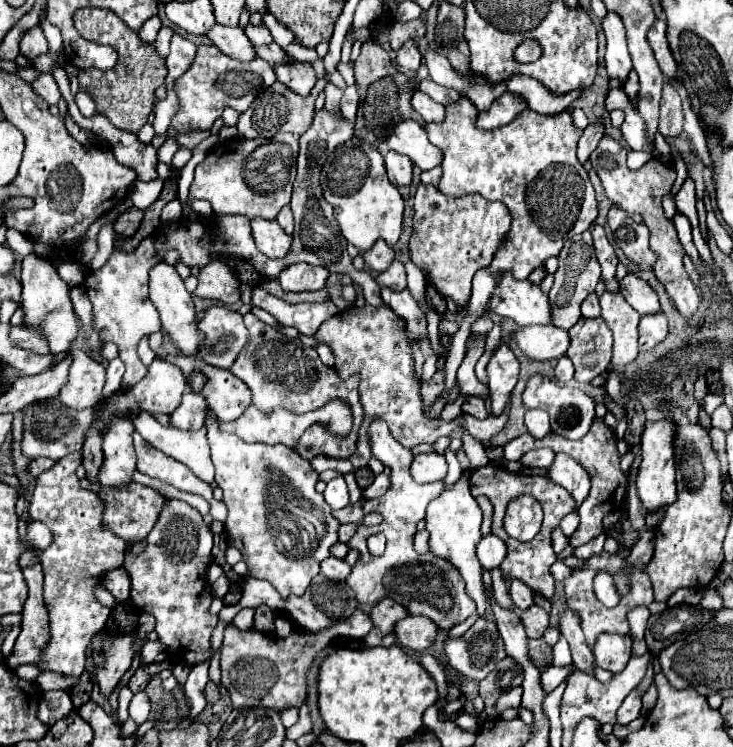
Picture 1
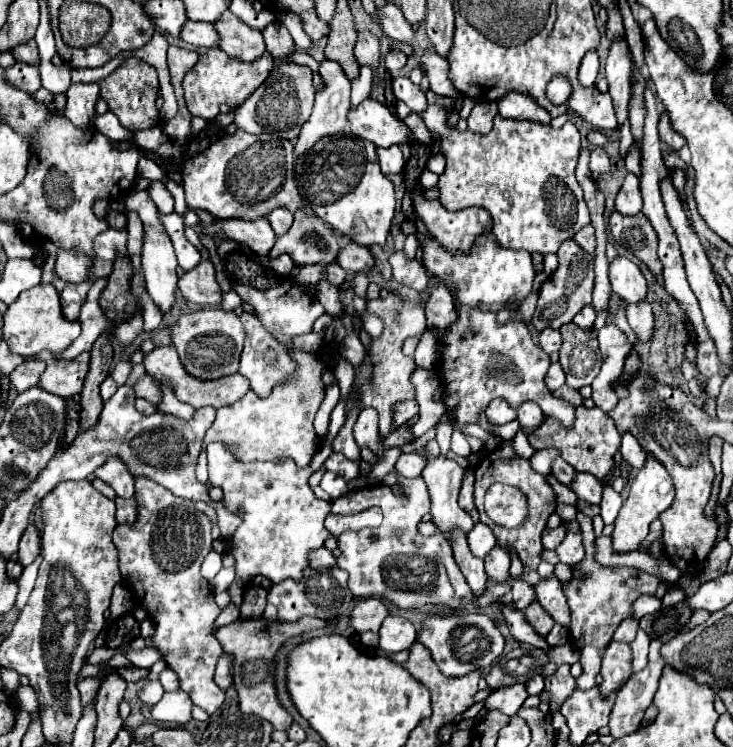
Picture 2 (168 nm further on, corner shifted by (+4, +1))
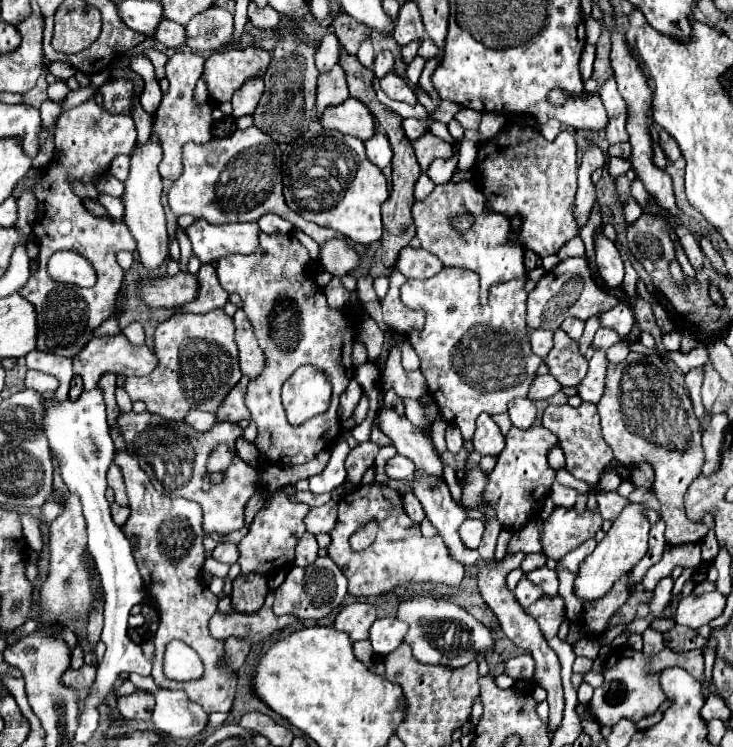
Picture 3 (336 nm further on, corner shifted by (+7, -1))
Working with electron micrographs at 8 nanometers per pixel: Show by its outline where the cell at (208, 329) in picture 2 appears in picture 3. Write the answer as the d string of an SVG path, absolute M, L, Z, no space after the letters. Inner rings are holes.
M215 309L205 315L177 313L163 321L155 331L157 367L145 377L127 377L125 389L133 401L143 401L149 413L165 419L185 419L191 409L215 413L227 391L241 379L239 355L235 345L233 319Z

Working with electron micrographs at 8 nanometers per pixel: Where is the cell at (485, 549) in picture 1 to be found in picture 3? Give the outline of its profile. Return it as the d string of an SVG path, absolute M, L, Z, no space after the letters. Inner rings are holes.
M465 519L459 527L459 537L467 549L477 549L483 535L483 521L479 519Z

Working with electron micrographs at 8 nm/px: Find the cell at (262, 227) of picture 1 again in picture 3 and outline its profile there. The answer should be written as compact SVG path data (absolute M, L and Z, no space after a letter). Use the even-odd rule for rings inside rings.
M197 219L185 229L193 253L201 263L213 263L233 253L253 253L259 247L257 223L227 223L211 225L205 219Z

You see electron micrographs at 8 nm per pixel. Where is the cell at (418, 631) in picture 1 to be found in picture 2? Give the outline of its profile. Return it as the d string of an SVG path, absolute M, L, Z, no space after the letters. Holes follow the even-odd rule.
M390 615L380 627L380 649L384 653L398 653L410 649L416 641L416 627L402 615Z

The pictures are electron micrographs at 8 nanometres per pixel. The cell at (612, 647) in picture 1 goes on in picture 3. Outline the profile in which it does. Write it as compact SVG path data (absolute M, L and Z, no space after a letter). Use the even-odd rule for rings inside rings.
M619 647L619 649L613 649L609 659L605 661L605 667L603 667L605 683L595 689L595 693L589 701L589 709L591 709L593 717L597 719L597 723L601 727L613 727L619 719L639 721L647 715L653 715L661 707L661 703L667 699L663 689L659 687L659 675L667 667L689 667L689 673L701 683L703 697L705 699L709 697L705 673L703 673L705 667L703 667L703 651L701 649L693 649L687 653L673 653L669 649L663 649L657 655L647 657L647 655L643 655L643 651Z

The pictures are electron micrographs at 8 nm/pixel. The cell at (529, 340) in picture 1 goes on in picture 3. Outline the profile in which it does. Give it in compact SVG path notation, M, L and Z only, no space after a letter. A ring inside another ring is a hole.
M545 329L531 331L529 333L529 341L531 341L533 353L539 355L539 357L545 357L553 347L553 331L545 331Z

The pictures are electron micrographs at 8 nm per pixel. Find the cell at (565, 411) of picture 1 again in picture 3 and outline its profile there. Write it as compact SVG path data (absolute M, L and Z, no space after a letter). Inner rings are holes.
M455 267L443 269L435 277L429 279L409 279L401 287L401 301L409 309L425 309L427 323L421 331L409 331L409 343L421 357L421 373L425 375L429 395L437 401L443 419L461 429L463 439L471 439L475 433L475 421L481 413L497 415L507 411L507 403L515 397L527 397L527 389L537 375L541 365L541 357L531 351L527 325L525 325L525 291L527 275L497 283L489 291L489 301L485 305L479 303L479 275L473 271Z

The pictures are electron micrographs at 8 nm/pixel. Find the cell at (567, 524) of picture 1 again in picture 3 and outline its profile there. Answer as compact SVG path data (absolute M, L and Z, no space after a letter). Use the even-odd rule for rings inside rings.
M553 483L551 485L551 491L549 491L549 497L553 499L555 505L561 505L561 507L573 507L575 505L575 499L577 499L577 491L571 489L571 487L565 487L561 483Z

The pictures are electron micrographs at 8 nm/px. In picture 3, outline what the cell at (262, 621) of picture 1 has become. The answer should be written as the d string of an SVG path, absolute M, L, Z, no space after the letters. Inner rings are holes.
M247 573L239 575L233 581L233 591L231 591L231 605L239 613L255 613L261 609L265 595L269 591L265 575L259 573Z

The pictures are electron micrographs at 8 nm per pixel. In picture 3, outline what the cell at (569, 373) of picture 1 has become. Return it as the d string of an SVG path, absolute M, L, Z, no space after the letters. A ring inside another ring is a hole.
M539 375L535 379L535 383L531 383L531 391L529 391L529 399L531 401L539 401L539 399L549 399L553 397L557 391L561 391L561 385L553 379L553 375Z

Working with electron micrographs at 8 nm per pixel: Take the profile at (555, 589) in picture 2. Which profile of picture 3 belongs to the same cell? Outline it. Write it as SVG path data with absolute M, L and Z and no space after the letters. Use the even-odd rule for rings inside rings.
M547 565L527 573L527 579L533 581L535 585L539 585L547 597L555 597L557 595L557 587L559 587L559 581L557 581L557 573L553 569L549 569Z

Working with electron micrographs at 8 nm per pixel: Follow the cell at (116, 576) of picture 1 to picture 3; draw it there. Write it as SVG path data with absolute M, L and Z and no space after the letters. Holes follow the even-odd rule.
M95 663L91 665L83 665L81 669L69 669L63 673L63 679L61 679L67 687L71 689L85 689L89 687L91 681L95 681Z

